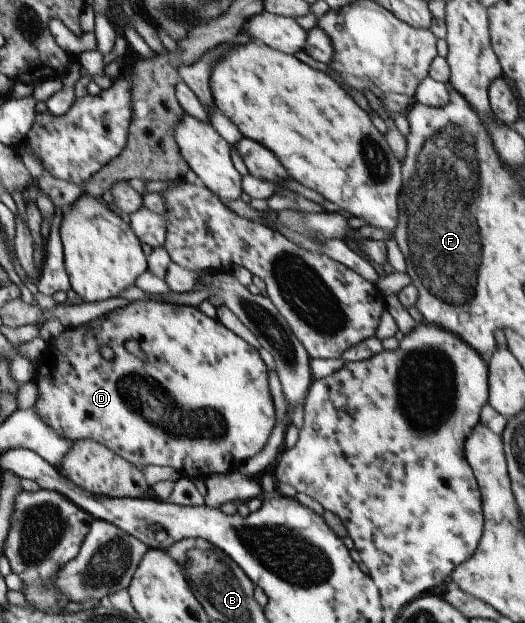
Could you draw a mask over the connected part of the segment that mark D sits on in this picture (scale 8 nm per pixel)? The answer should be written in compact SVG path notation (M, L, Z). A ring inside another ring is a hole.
M134 300L126 306L110 310L87 324L75 328L66 328L57 337L49 338L46 341L44 353L39 357L34 370L33 382L37 385L39 394L33 409L43 422L52 427L58 435L72 442L74 440L93 439L141 470L146 466L170 466L178 471L181 476L191 480L203 479L205 475L211 476L212 474L237 471L247 459L262 451L277 423L274 401L268 386L269 369L260 357L258 349L226 328L216 318L206 316L198 306L175 304L164 300ZM130 339L138 341L142 351L146 354L145 361L138 359L126 350L124 343L130 341ZM102 345L108 345L112 348L115 355L113 360L106 360L100 354Z

